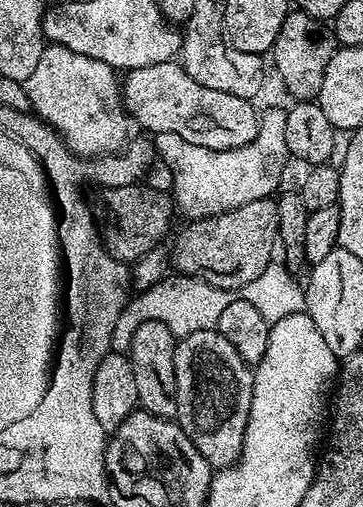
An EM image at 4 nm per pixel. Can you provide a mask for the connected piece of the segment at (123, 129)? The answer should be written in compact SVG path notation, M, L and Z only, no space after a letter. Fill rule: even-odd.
M47 43L25 86L34 115L54 127L74 155L97 158L127 147L132 124L124 111L119 73L112 66Z

